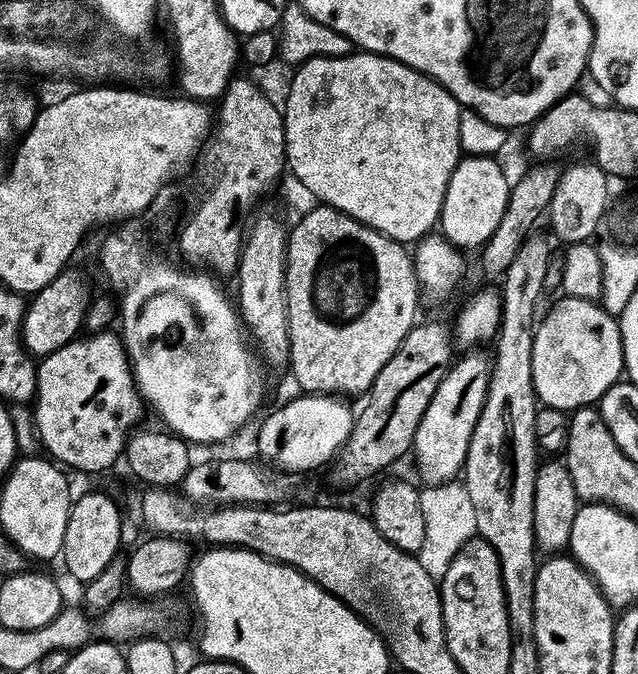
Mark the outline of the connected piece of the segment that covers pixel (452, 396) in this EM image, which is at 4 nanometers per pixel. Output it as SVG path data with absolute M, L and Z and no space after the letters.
M456 360L454 367L445 375L413 438L421 485L436 488L455 481L463 473L467 450L482 414L489 383L490 364L484 360Z

